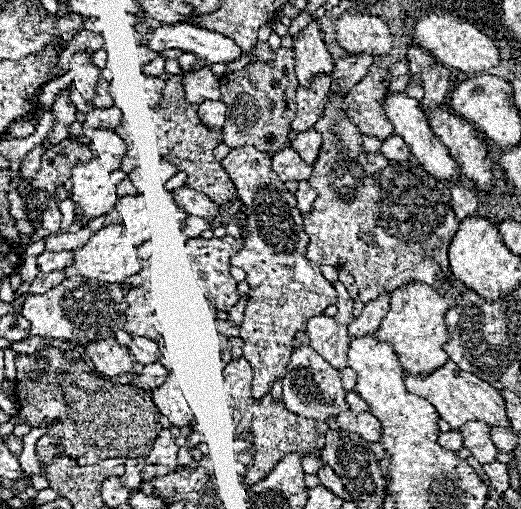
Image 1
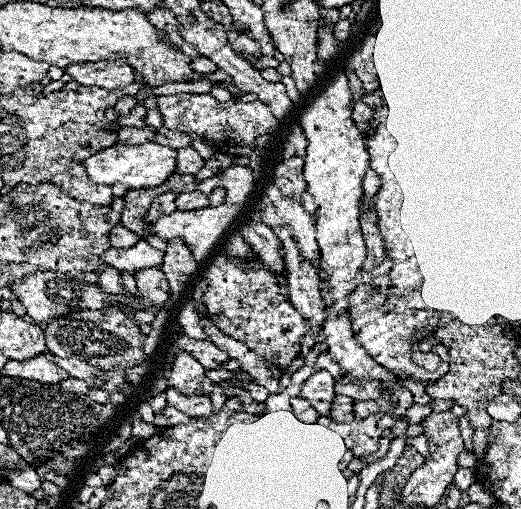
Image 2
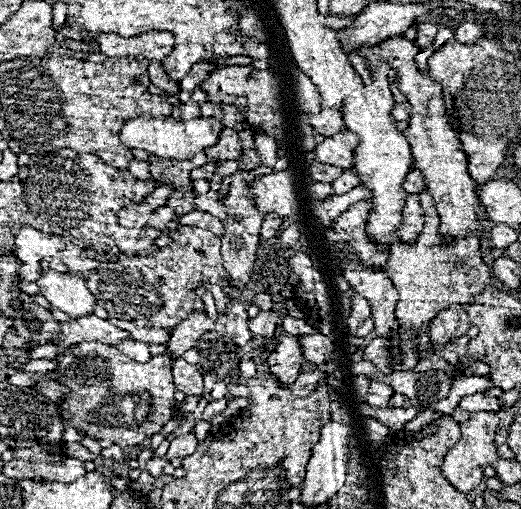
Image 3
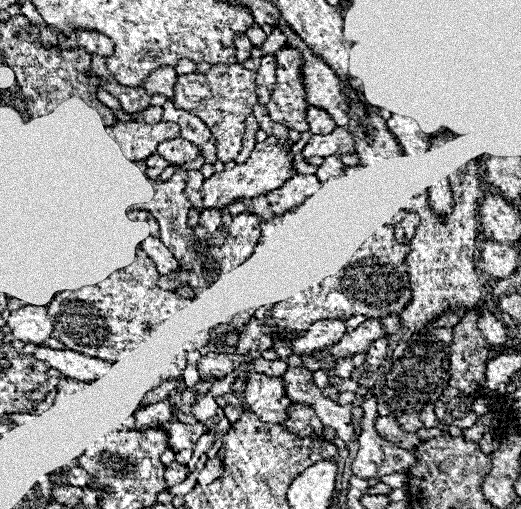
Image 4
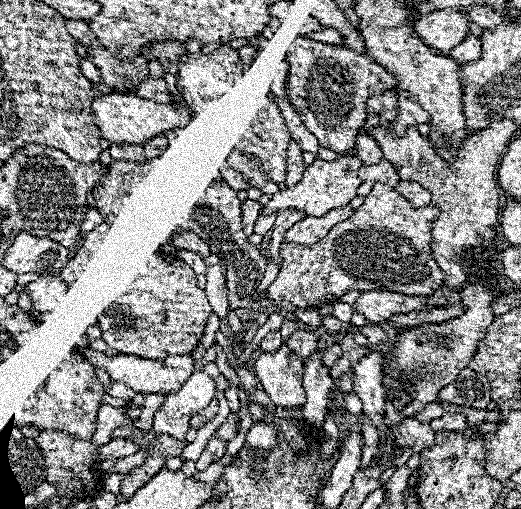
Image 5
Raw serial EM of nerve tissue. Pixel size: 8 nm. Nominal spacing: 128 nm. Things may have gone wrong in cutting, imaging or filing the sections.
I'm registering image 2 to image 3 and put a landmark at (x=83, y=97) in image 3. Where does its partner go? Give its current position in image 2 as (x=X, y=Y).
(x=52, y=121)

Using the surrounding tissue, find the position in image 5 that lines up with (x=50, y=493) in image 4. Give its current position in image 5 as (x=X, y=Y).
(x=64, y=467)

